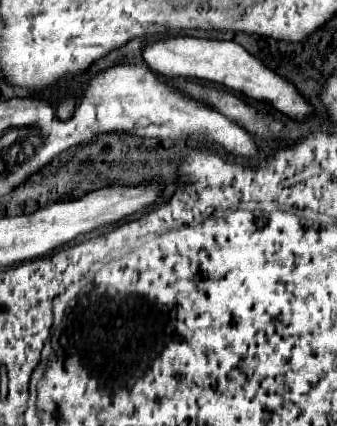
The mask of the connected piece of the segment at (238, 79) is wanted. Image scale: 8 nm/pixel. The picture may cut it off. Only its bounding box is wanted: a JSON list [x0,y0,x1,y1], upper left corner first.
[143,36,313,120]

